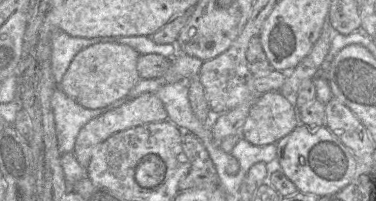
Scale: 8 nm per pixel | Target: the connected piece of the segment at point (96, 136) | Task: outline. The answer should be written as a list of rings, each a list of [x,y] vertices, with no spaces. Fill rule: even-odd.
[[[143,93],[140,96],[108,111],[85,124],[78,133],[73,154],[79,164],[87,169],[93,150],[110,136],[147,123],[162,122],[168,119],[168,114],[162,101],[155,93]]]

